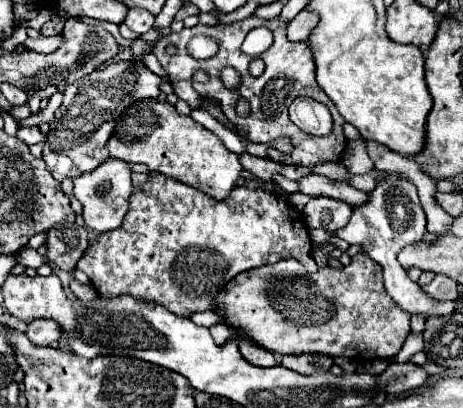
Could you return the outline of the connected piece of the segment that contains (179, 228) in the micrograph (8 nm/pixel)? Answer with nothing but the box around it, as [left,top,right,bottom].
[77,171,319,317]

